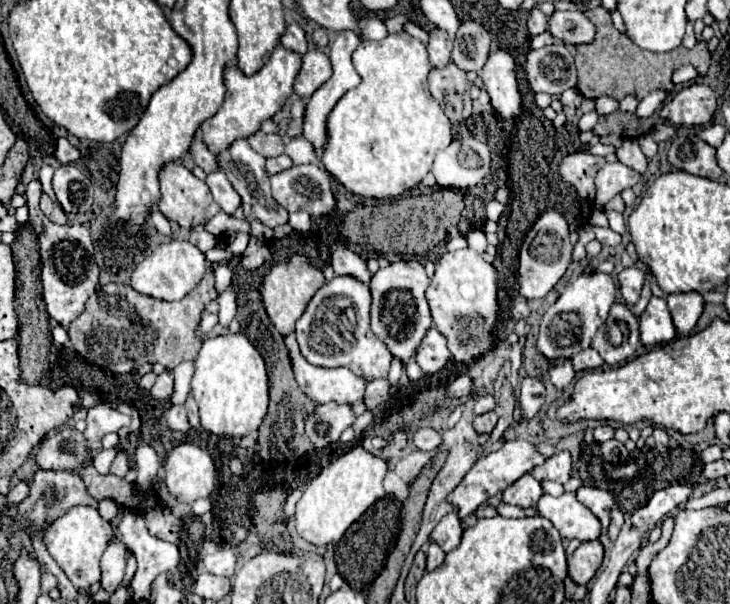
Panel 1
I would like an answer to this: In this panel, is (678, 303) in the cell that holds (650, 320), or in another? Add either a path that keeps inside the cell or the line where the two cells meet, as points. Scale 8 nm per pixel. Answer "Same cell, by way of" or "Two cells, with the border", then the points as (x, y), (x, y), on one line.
Two cells, with the border (665, 298), (678, 336)

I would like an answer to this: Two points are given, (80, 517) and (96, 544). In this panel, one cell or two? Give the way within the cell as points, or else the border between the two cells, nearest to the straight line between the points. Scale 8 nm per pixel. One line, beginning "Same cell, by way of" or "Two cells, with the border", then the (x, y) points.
Same cell, by way of (90, 546)

